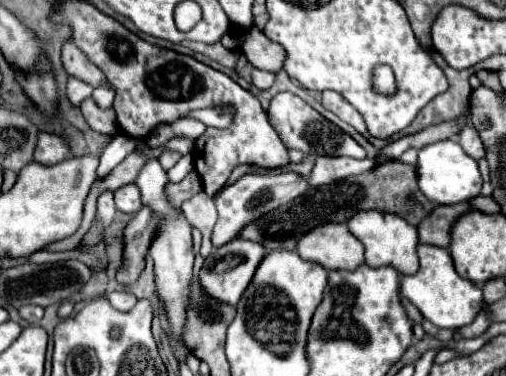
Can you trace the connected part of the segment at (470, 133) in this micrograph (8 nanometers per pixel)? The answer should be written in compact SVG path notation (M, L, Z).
M467 125L461 133L459 133L459 145L463 147L463 151L473 157L475 161L485 157L485 147L481 143L481 137L477 135L477 129L473 125Z

